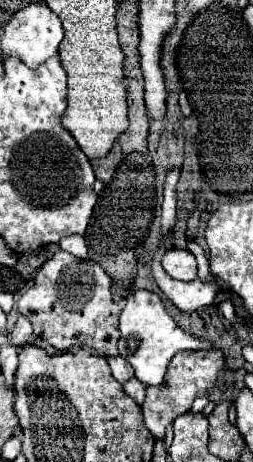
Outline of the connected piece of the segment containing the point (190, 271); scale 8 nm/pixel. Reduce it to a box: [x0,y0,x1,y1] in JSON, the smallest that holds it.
[162,248,198,280]

